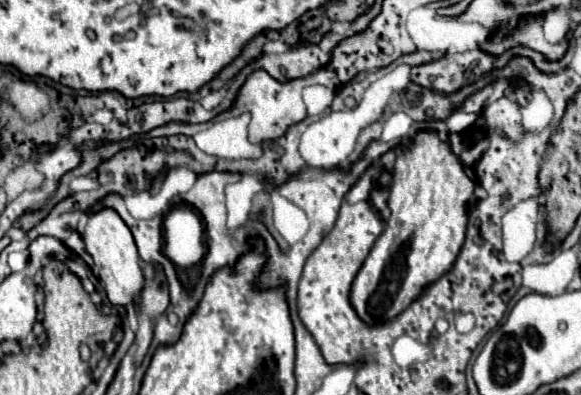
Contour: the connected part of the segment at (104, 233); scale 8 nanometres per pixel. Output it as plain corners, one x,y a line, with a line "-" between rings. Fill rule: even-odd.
109,209
91,213
89,223
83,231
83,241
85,241
87,253
93,257
95,265
99,267
99,281
107,293
109,303
115,307
127,307
129,303
137,305
141,291
145,289
145,277
139,265
139,255
137,255
133,235
129,227
121,221
121,217

